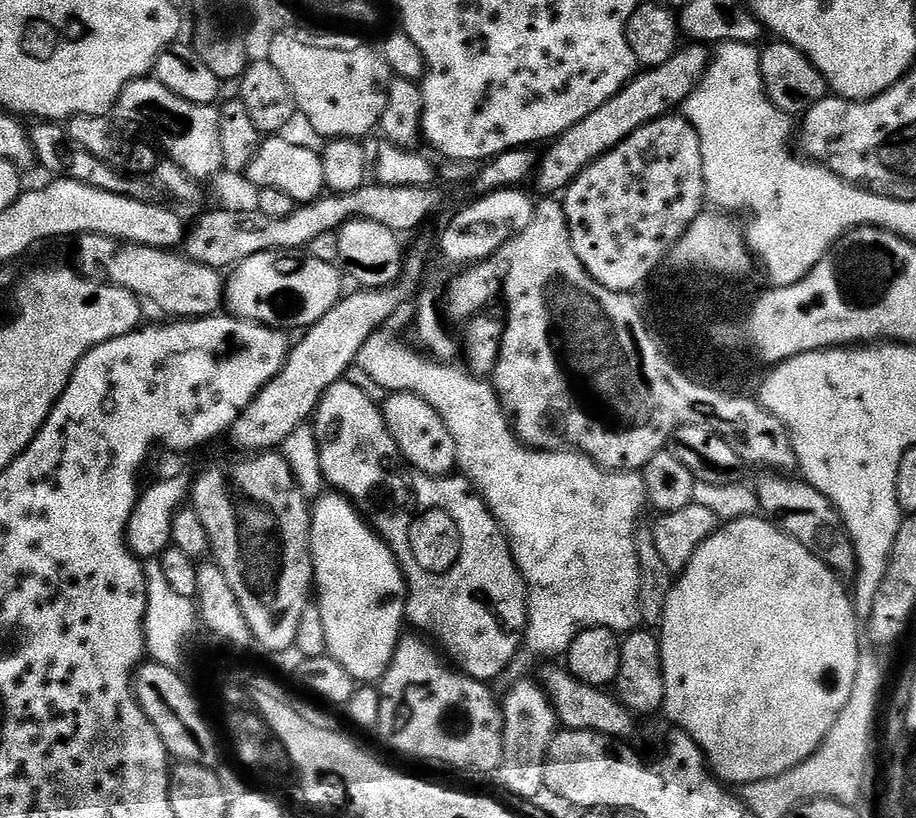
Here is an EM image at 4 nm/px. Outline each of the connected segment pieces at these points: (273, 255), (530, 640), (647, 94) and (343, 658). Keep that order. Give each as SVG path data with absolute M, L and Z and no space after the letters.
M263 252L254 254L254 258L246 258L231 269L226 280L226 308L231 315L239 316L241 320L253 320L255 324L265 324L267 328L303 330L334 310L341 296L345 295L344 284L345 277L336 264L318 262L318 258L296 252Z
M388 330L375 332L370 334L369 340L366 341L366 346L362 346L358 364L359 367L366 370L366 374L370 374L370 378L374 378L374 382L378 382L378 386L382 386L382 390L386 394L413 392L418 394L418 398L430 402L430 406L434 406L434 410L438 410L442 422L446 422L446 430L450 430L450 438L454 438L456 443L456 463L459 471L476 485L476 491L483 496L489 510L494 514L494 518L499 522L501 528L504 529L504 535L508 538L508 545L512 548L514 562L518 566L518 570L528 587L528 626L524 634L524 642L508 664L507 670L503 672L500 679L501 683L509 688L525 676L531 675L537 669L539 663L542 662L540 660L556 656L563 657L567 653L568 647L574 642L574 638L578 638L578 634L582 634L587 628L608 628L611 632L617 634L637 631L641 627L642 621L639 608L640 572L636 536L638 525L640 524L638 523L640 511L646 508L648 499L643 475L639 471L613 472L605 470L599 464L594 463L590 457L575 450L541 450L528 447L516 435L516 429L508 413L504 411L503 404L500 402L500 395L496 393L495 387L487 379L472 375L467 367L459 366L460 368L455 368L457 366L455 363L433 360L425 355L423 351L417 350L411 343L409 344L404 340L399 340L396 336L391 336Z
M688 42L676 49L670 62L657 68L643 69L639 75L629 80L621 92L614 94L610 102L598 106L594 114L586 114L582 122L570 126L570 130L551 141L549 148L552 149L539 161L534 184L544 194L563 193L592 163L607 152L613 152L626 138L630 138L630 134L679 109L687 96L700 86L700 80L708 69L709 59L710 52L705 45Z
M324 494L315 501L314 507L312 508L312 571L314 573L314 592L317 597L320 595L318 597L318 603L320 605L320 613L322 614L322 623L326 625L328 656L344 666L346 671L352 675L353 679L361 685L368 686L373 682L383 680L386 670L392 661L392 656L396 652L396 646L402 639L400 623L403 625L406 620L406 585L404 583L404 571L401 570L400 563L396 560L395 554L389 550L388 543L376 535L372 529L372 525L357 512L356 507L346 496Z

